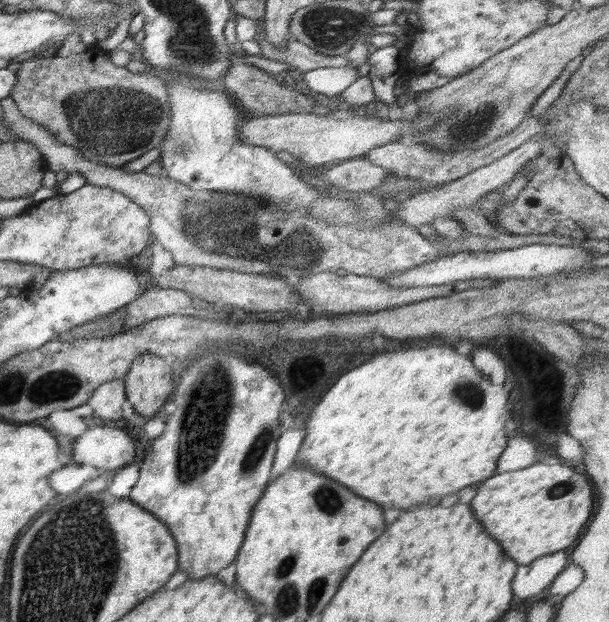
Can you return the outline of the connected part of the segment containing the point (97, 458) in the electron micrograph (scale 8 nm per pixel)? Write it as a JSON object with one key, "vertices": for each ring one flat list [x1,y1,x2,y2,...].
{"vertices":[[89,426,74,443,74,462,90,464,100,469,120,470,133,460,134,441,116,427]]}

